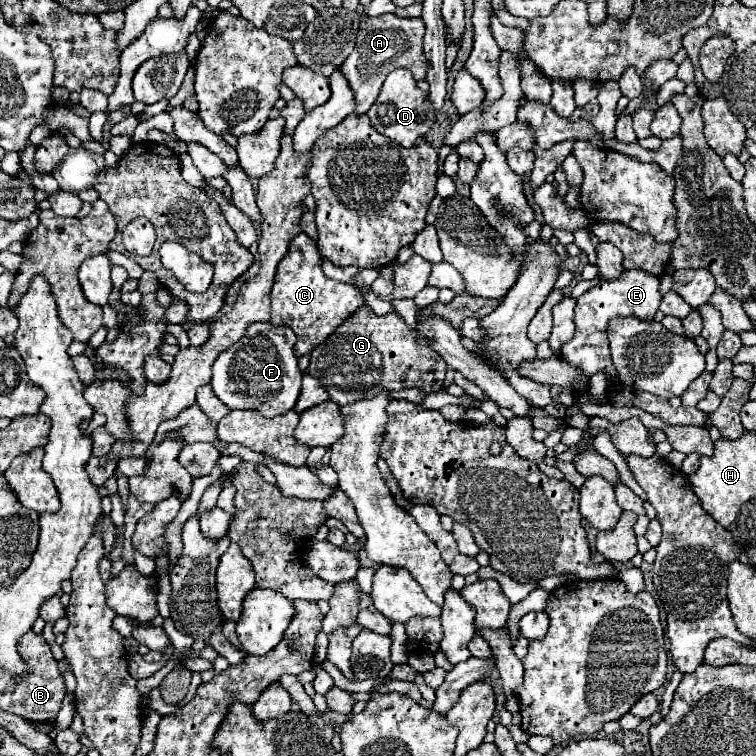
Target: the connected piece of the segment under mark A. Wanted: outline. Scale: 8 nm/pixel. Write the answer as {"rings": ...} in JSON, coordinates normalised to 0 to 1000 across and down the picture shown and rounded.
{"rings":[[[505,19],[497,24],[484,24],[476,29],[474,53],[468,69],[452,85],[452,95],[463,108],[463,116],[471,127],[471,148],[484,151],[487,143],[497,135],[497,127],[505,116],[508,103],[521,90],[537,90],[545,95],[550,106],[563,103],[566,85],[561,79],[558,66],[558,48],[561,48],[561,29],[556,24],[526,24],[524,19]]]}

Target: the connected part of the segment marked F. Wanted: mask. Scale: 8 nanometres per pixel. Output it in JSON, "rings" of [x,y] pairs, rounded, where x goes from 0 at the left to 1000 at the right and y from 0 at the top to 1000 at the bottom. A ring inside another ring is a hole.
{"rings":[[[333,429],[325,444],[294,466],[280,484],[280,513],[304,542],[339,542],[352,553],[384,545],[392,537],[399,513],[399,492],[389,468],[392,442],[384,434]]]}

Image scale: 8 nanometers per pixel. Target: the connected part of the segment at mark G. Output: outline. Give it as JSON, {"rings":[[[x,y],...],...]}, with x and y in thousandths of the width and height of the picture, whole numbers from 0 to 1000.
{"rings":[[[487,402],[410,466],[407,484],[407,495],[418,497],[450,537],[492,526],[505,516],[556,513],[563,521],[579,519],[587,511],[587,492],[587,476],[582,476],[571,460],[553,455],[550,439],[529,418],[521,413],[497,418]]]}

